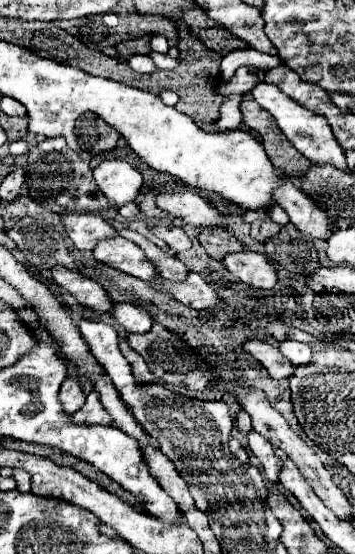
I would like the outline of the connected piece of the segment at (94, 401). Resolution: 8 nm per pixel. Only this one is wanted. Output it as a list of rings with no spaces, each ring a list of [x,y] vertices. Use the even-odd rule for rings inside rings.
[[[88,394],[84,406],[72,416],[72,422],[76,424],[84,424],[84,426],[92,426],[92,424],[112,424],[110,416],[106,414],[106,410],[102,408],[102,404],[98,402],[98,394]]]

